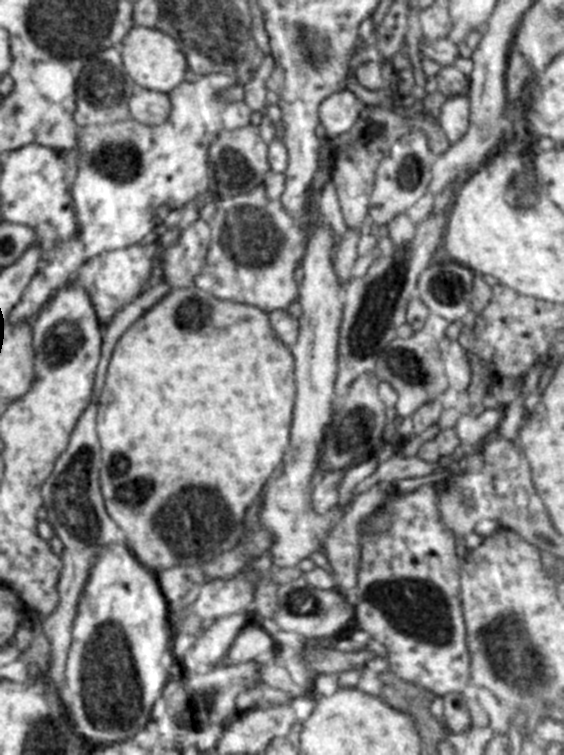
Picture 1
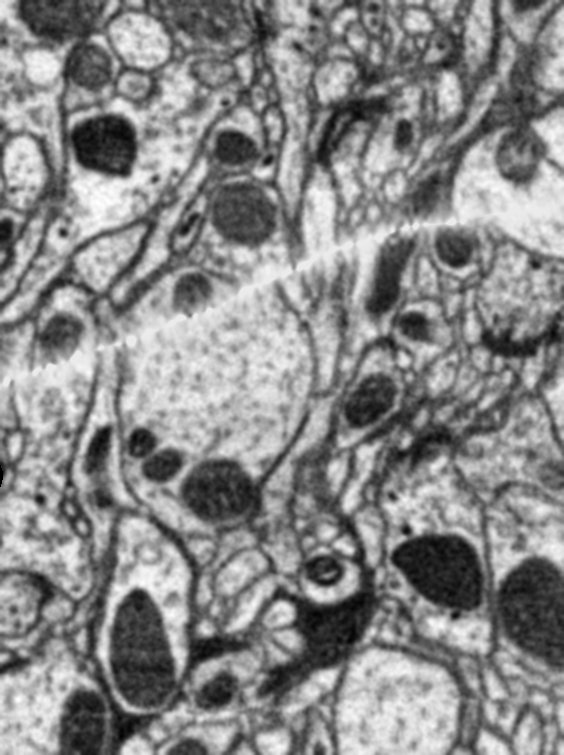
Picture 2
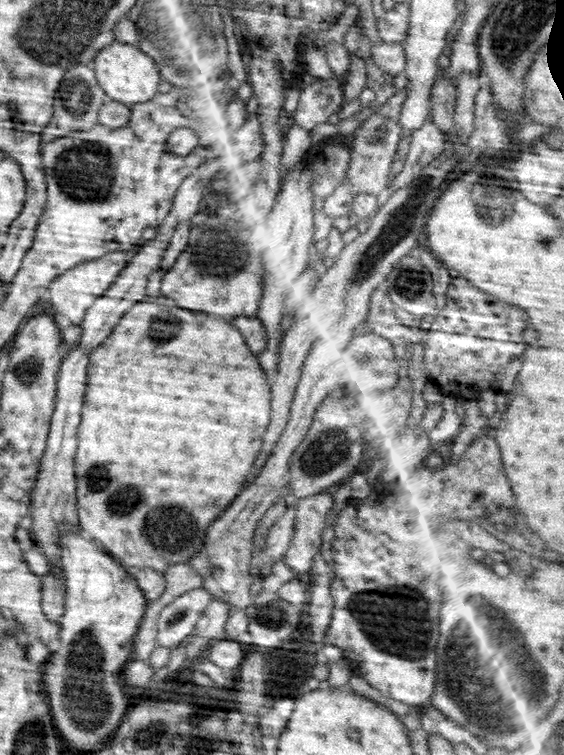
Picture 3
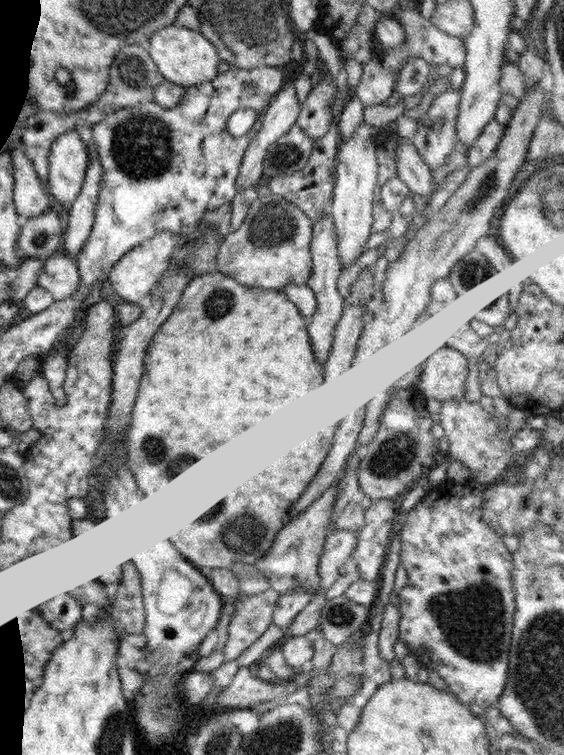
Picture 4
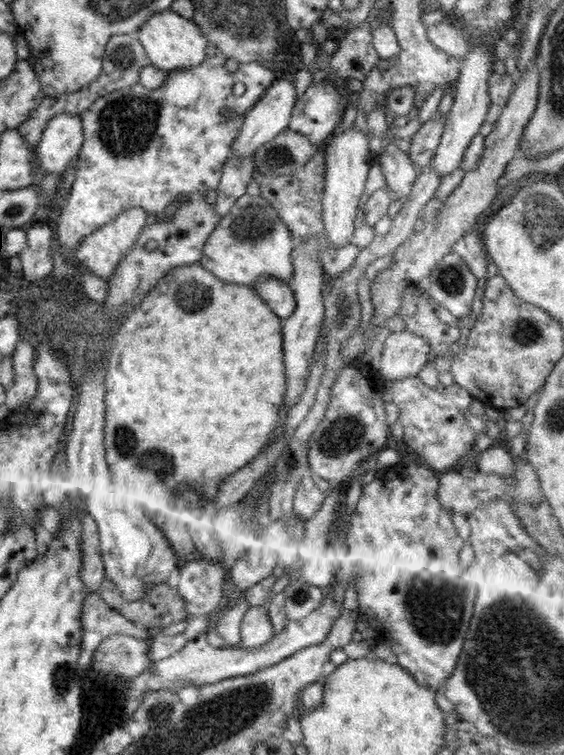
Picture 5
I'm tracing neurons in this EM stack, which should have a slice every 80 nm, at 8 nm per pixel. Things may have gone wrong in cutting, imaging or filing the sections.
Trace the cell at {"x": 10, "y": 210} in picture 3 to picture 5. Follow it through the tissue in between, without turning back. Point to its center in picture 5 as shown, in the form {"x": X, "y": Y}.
{"x": 61, "y": 144}

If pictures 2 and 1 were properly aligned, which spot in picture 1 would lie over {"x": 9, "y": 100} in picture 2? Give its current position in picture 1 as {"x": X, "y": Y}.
{"x": 20, "y": 111}

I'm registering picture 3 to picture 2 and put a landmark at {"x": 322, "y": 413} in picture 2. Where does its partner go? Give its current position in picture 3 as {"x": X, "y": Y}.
{"x": 279, "y": 459}

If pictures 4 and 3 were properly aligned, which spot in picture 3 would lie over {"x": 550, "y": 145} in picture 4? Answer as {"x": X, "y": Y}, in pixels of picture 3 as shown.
{"x": 485, "y": 151}

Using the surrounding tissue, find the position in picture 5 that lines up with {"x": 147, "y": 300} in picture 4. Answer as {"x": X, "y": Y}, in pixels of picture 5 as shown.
{"x": 121, "y": 283}

